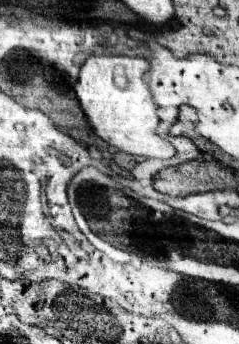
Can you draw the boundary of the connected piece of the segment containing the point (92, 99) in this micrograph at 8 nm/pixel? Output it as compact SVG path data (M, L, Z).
M91 56L81 66L75 94L93 132L109 146L131 156L171 158L175 154L175 148L155 132L159 118L149 86L143 82L143 72L147 70L149 62L145 58Z

